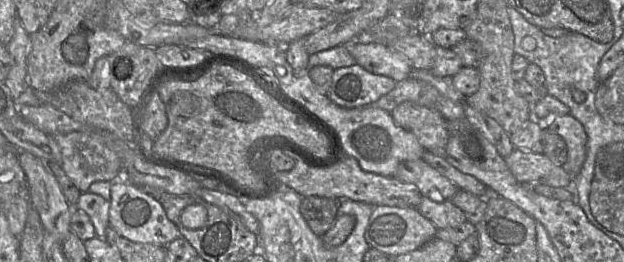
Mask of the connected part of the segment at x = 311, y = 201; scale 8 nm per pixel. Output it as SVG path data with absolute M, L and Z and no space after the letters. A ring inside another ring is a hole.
M318 196L303 197L300 213L312 232L322 237L337 218L339 200Z

